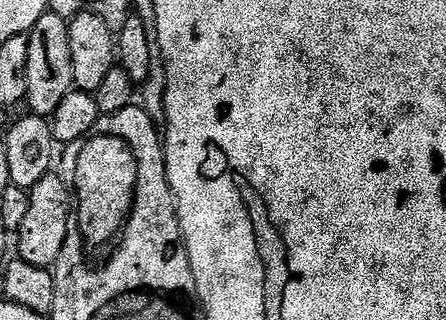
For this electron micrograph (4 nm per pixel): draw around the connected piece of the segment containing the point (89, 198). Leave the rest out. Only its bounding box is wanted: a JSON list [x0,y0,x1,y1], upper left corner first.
[71,135,138,248]

